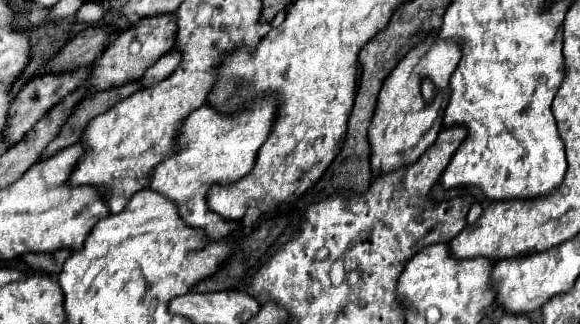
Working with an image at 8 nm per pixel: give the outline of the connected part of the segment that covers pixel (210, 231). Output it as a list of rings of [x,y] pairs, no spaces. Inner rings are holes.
[[[273,98],[255,100],[251,106],[253,108],[237,116],[221,116],[209,106],[197,108],[181,122],[173,152],[149,174],[149,188],[173,200],[181,220],[187,226],[201,230],[211,242],[225,238],[237,226],[237,222],[213,214],[207,208],[205,192],[211,184],[231,184],[243,178],[253,168],[257,150],[267,140],[271,130],[271,122],[275,116]]]

